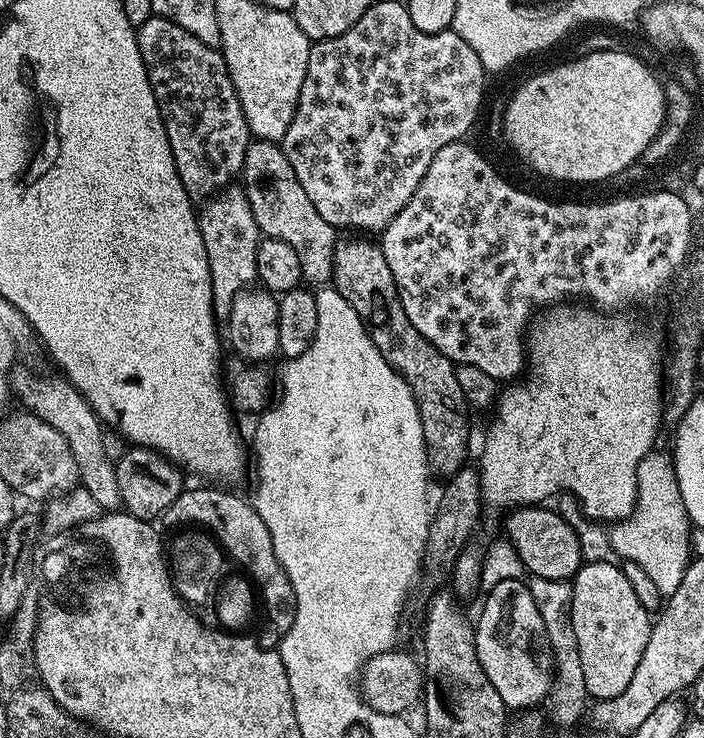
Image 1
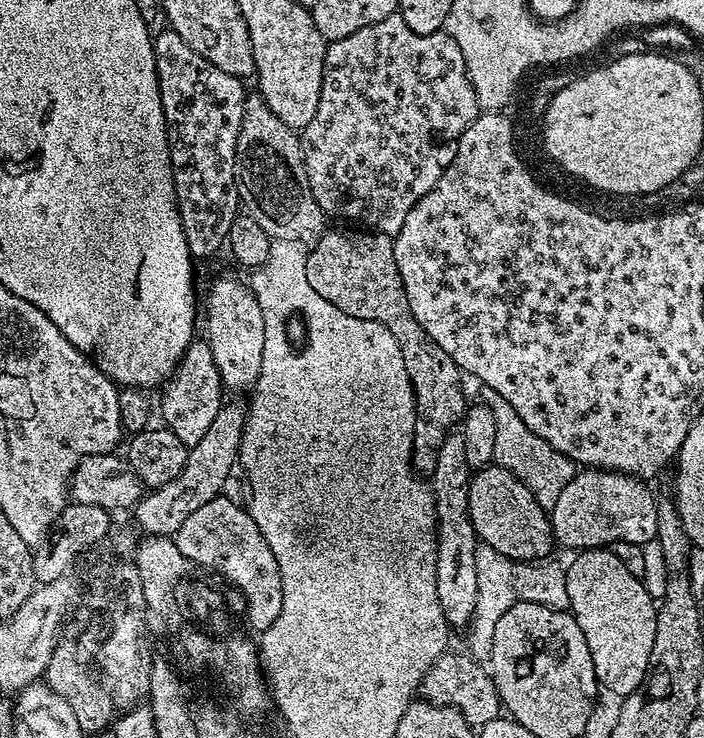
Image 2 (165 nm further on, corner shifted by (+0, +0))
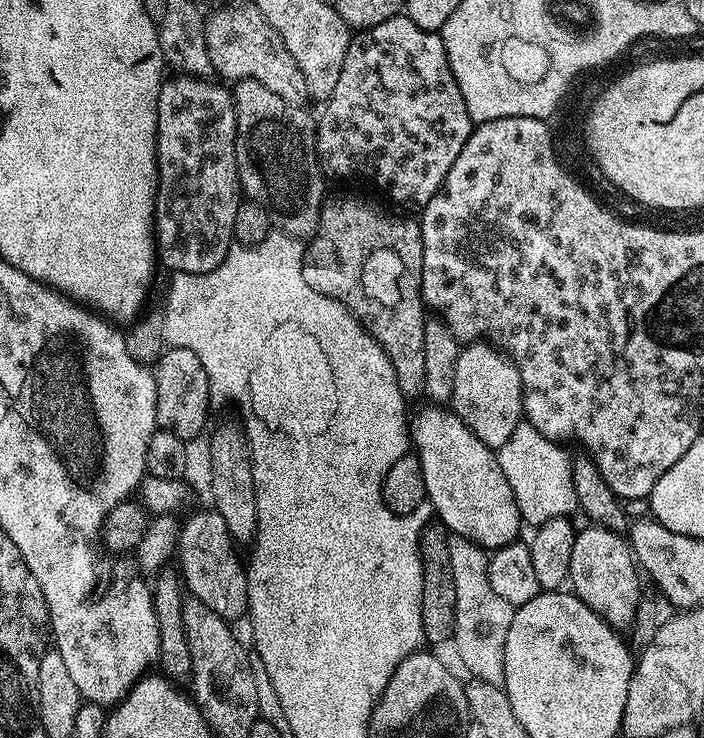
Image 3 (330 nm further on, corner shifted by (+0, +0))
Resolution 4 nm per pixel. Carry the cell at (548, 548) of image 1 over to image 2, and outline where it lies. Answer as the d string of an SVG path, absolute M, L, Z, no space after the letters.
M499 466L479 469L468 481L468 509L477 541L494 546L498 554L506 554L514 562L545 559L554 548L549 513L510 470Z

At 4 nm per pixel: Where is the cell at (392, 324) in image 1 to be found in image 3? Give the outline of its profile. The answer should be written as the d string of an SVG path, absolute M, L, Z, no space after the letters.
M344 196L341 200L329 199L321 207L315 234L304 249L302 274L318 294L334 298L352 311L368 333L384 348L384 353L396 371L398 386L406 398L420 396L426 382L426 346L424 322L426 305L420 292L422 286L422 230L415 215L399 216L387 212L368 200L355 200Z

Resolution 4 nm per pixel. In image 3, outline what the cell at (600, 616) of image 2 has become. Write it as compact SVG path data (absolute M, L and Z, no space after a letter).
M587 527L577 531L570 550L568 580L571 591L613 628L627 629L633 623L636 608L642 599L642 584L635 573L636 557L631 543L621 533L612 532L609 528Z

